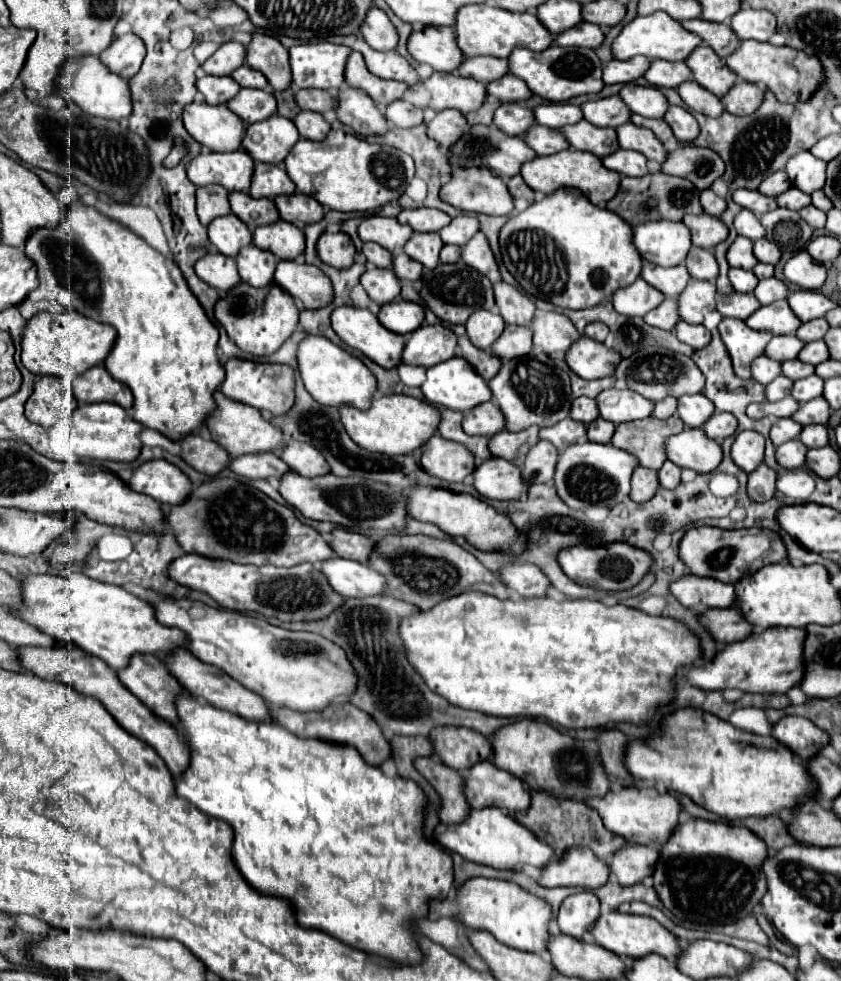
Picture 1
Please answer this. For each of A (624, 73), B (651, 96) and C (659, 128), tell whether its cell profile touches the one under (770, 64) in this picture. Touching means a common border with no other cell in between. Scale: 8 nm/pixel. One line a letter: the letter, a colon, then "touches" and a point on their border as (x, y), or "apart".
A: apart
B: apart
C: apart

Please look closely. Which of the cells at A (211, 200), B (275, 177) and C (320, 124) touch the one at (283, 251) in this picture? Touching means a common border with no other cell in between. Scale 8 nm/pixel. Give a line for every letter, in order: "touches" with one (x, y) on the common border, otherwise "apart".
A: apart
B: apart
C: apart

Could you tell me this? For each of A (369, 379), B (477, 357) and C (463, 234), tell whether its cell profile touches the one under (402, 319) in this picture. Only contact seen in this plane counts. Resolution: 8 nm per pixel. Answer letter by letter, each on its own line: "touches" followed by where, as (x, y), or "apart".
A: apart
B: apart
C: apart

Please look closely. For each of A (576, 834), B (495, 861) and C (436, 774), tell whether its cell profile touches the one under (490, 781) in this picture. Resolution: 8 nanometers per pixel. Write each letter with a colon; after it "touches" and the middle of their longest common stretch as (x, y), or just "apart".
A: touches (528, 807)
B: touches (494, 806)
C: touches (465, 792)

